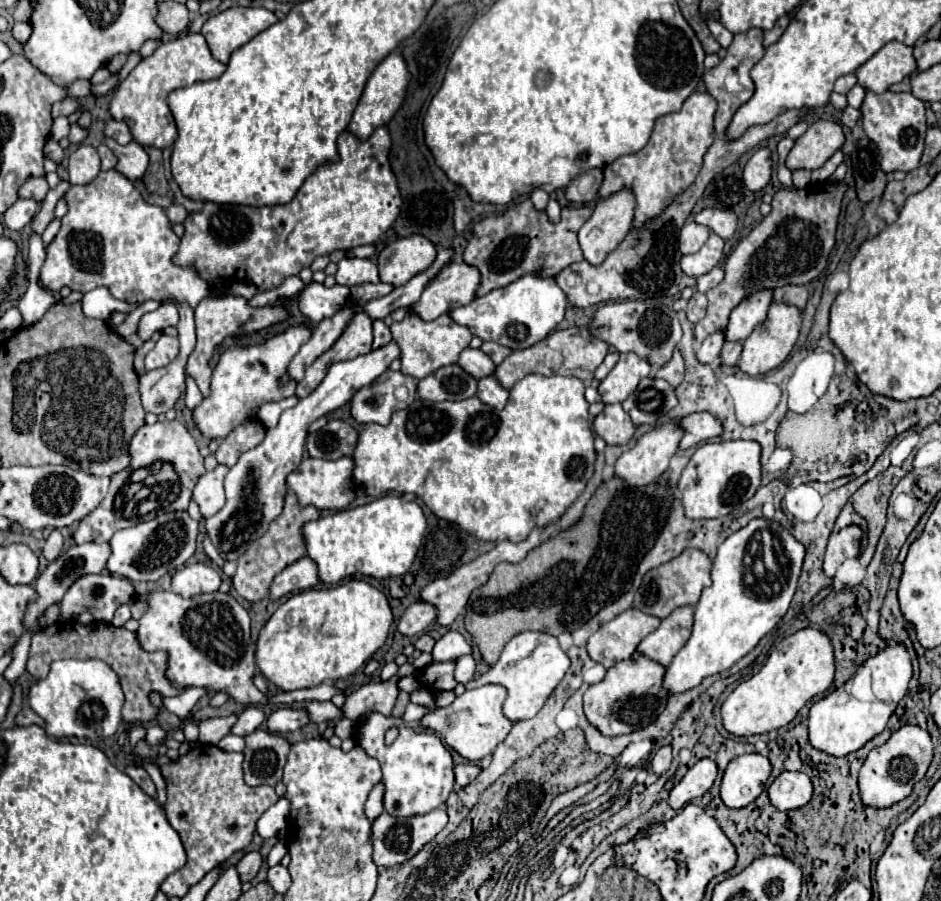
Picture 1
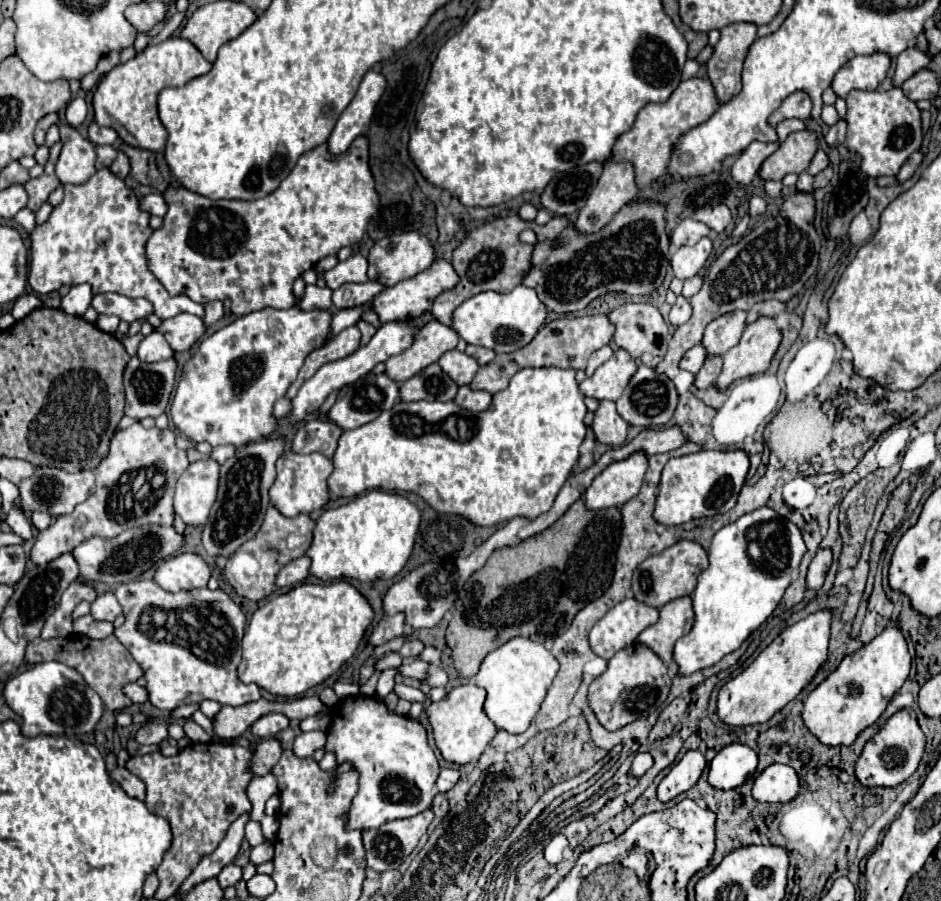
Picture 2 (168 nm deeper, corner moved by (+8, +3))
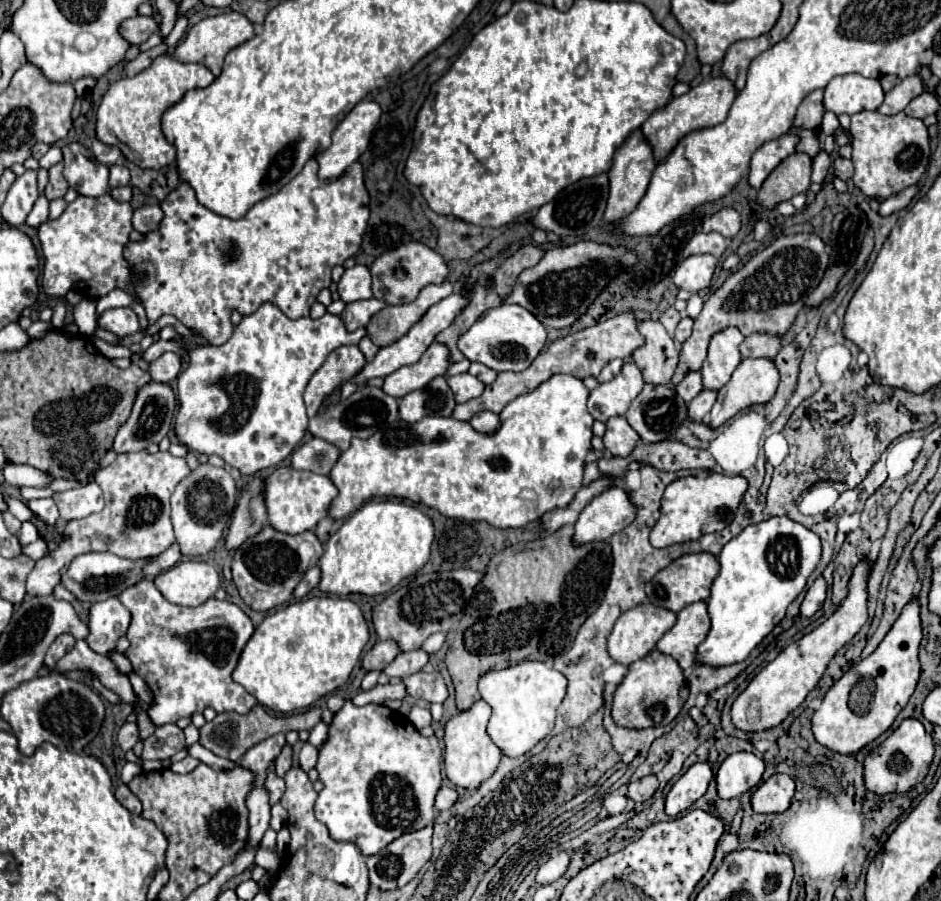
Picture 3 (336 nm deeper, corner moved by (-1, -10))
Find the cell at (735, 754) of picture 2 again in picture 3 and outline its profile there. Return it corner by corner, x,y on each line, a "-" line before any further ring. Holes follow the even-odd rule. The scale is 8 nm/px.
739,751
739,753
729,755
721,763
715,775
719,797
733,799
747,793
751,787
755,787
761,781
763,771
765,771
763,759
757,757
755,753

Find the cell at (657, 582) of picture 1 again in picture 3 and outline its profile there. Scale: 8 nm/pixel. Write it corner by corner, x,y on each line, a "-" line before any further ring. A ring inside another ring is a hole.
695,553
695,555
685,555
675,559
669,567
659,571
647,585
645,591
649,595
649,601
657,607
671,609
679,613
685,605
695,603
695,601
705,601
711,591
713,579
719,575
719,561
711,553

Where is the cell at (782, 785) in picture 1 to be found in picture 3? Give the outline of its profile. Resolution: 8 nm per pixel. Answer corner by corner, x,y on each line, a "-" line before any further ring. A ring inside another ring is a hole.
775,773
753,791
751,807
755,813
781,813
789,809
793,793
795,781
789,775

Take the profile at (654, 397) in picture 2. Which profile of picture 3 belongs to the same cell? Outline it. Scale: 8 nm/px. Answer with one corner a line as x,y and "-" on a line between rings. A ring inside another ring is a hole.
645,385
625,415
645,443
669,439
687,419
687,405
665,385

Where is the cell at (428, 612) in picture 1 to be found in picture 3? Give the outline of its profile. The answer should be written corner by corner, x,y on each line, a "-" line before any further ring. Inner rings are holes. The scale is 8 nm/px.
377,641
373,645
373,649
365,653
361,665
363,665
365,671
373,671
373,669
379,669
381,671
397,655
399,655
399,649
397,649
397,643
395,641

